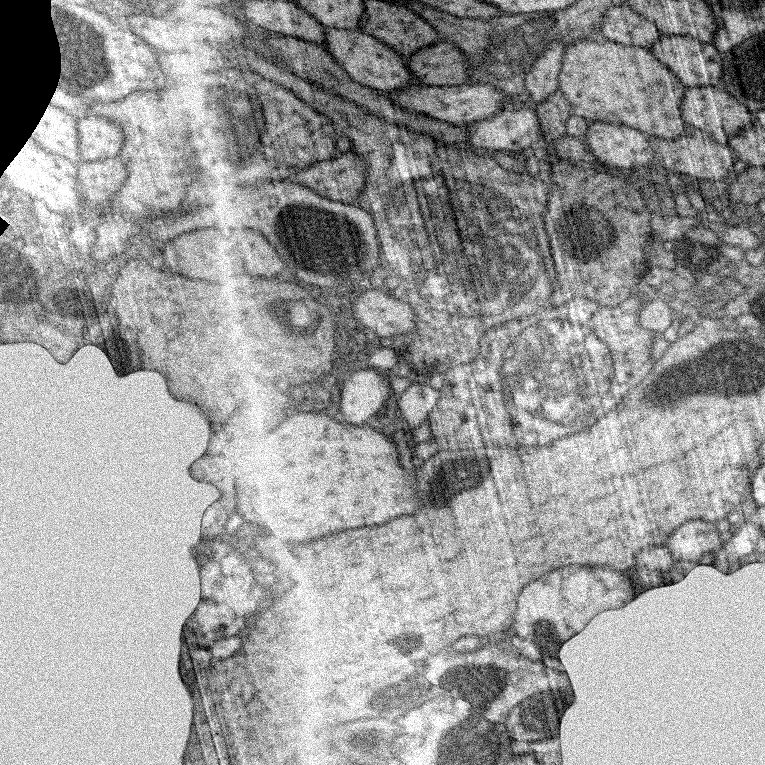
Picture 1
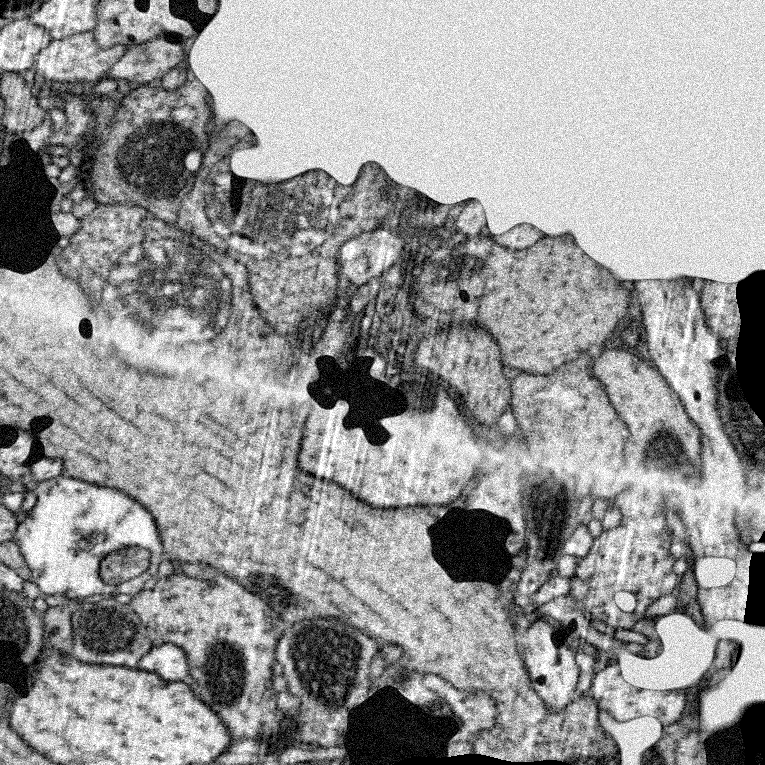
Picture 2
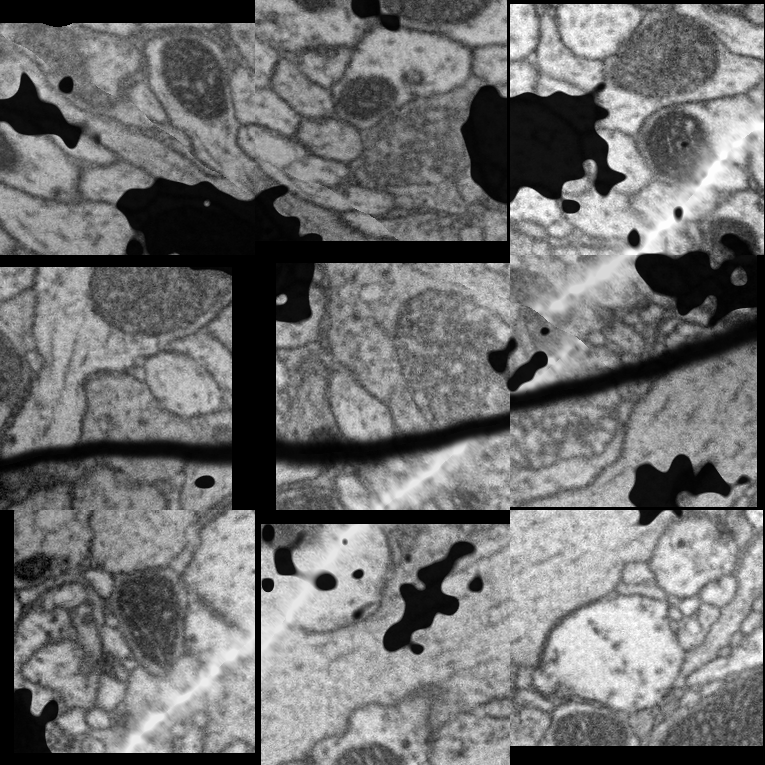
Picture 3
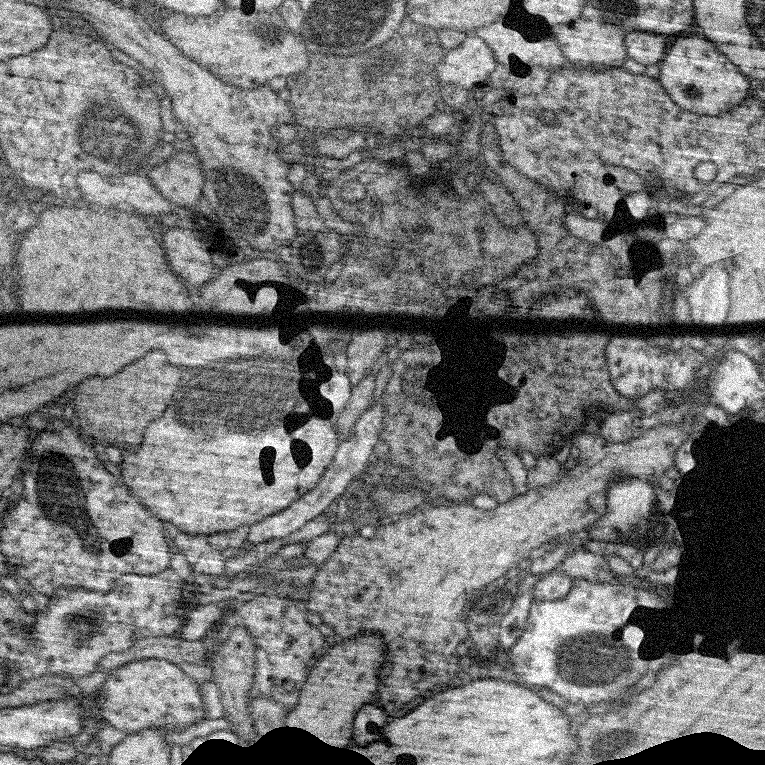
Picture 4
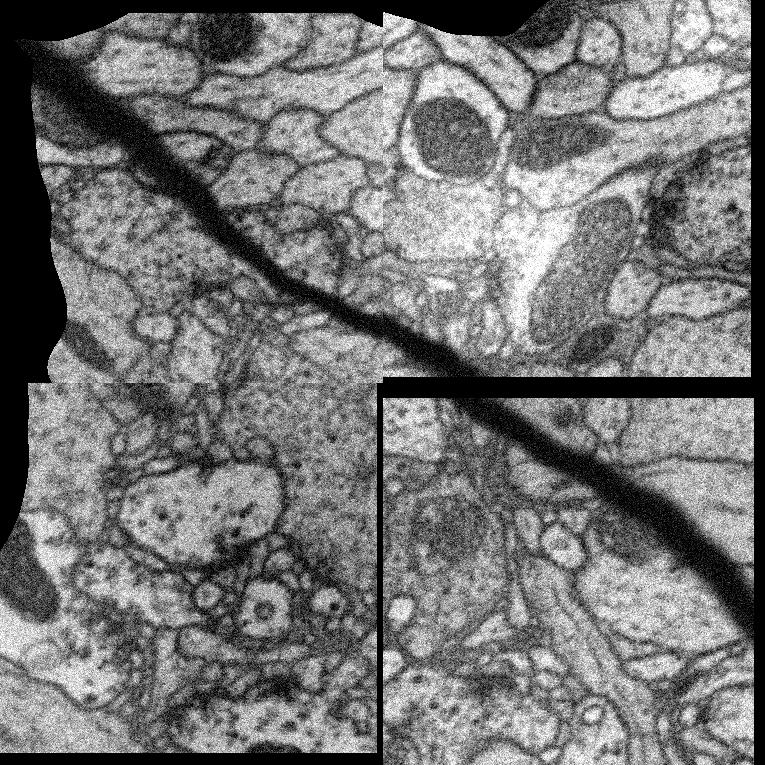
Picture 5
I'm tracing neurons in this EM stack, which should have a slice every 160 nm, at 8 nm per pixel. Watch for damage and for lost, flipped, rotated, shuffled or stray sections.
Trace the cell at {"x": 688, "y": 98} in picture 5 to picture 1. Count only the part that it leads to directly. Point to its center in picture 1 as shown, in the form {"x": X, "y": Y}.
{"x": 368, "y": 61}

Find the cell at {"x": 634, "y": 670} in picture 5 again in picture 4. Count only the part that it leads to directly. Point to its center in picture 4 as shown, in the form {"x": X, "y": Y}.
{"x": 353, "y": 456}

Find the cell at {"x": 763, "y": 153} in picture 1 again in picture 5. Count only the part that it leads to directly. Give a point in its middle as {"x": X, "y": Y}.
{"x": 251, "y": 179}

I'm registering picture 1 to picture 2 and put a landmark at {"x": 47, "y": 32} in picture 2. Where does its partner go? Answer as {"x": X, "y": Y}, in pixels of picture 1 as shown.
{"x": 709, "y": 121}

